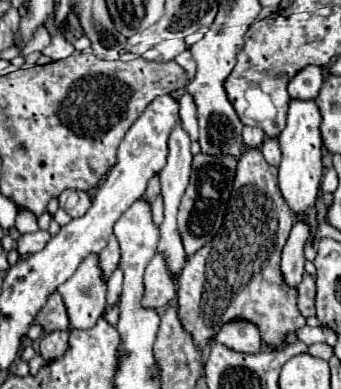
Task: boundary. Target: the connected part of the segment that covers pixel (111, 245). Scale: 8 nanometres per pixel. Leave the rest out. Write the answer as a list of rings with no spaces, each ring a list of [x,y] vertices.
[[[112,234],[112,238],[108,240],[108,246],[100,252],[100,268],[102,268],[106,278],[114,272],[118,262],[120,262],[120,246],[116,242],[116,236]]]

